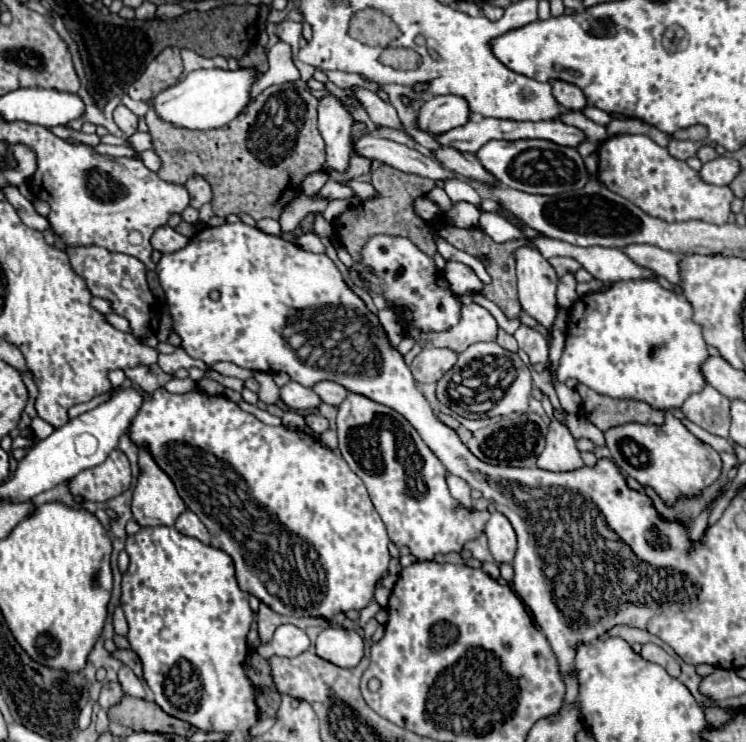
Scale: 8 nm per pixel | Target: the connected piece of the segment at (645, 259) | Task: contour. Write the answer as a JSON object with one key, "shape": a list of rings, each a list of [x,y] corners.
{"shape":[[[638,244],[638,246],[624,246],[620,248],[634,264],[648,268],[656,272],[658,276],[670,280],[674,286],[680,282],[680,270],[678,270],[678,254],[662,250],[658,246],[650,244]]]}

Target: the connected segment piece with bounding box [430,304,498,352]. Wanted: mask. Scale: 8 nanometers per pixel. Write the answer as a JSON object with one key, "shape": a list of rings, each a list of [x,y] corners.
{"shape":[[[468,304],[462,308],[462,322],[446,334],[434,334],[434,338],[430,338],[430,344],[462,352],[476,342],[494,342],[496,336],[498,324],[494,316],[480,304]]]}

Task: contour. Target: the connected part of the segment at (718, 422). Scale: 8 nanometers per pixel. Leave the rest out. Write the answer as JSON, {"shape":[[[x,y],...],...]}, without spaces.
{"shape":[[[706,386],[702,392],[692,394],[680,408],[684,416],[708,430],[710,434],[728,438],[730,428],[730,400],[718,394],[712,386]]]}

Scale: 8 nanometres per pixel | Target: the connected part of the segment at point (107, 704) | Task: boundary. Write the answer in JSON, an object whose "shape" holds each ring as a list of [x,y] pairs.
{"shape":[[[108,682],[108,684],[104,684],[98,702],[100,702],[100,706],[102,706],[104,710],[108,710],[108,708],[116,706],[122,698],[124,698],[124,690],[122,690],[122,686],[120,686],[118,682]]]}

